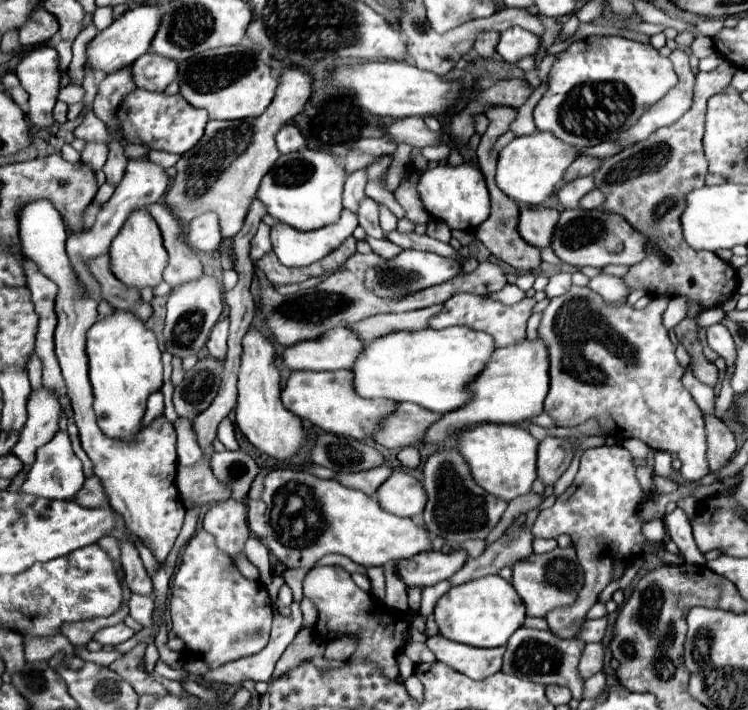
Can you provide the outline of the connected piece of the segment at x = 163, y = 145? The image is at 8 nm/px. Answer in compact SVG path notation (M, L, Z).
M134 89L128 93L118 111L118 129L122 131L122 139L126 143L138 143L146 145L148 149L158 149L158 151L168 151L168 153L186 153L192 149L208 123L208 113L204 109L192 107L186 99L176 95L166 95L166 93L156 93L156 91L146 91L146 89Z

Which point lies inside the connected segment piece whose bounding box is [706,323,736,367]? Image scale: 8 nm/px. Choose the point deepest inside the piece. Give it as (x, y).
(719, 339)

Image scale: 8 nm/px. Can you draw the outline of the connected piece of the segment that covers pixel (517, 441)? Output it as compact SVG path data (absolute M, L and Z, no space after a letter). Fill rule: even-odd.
M478 423L456 433L458 451L466 461L472 479L490 495L512 501L526 495L536 479L538 441L520 425Z

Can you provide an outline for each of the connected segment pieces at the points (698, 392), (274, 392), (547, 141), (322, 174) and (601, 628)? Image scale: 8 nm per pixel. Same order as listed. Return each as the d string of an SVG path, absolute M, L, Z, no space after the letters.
M686 371L686 375L682 377L682 383L686 383L686 389L692 393L702 415L714 415L714 389L698 381L692 371Z
M250 327L242 339L242 365L238 373L238 405L236 405L236 425L246 435L246 439L262 453L276 459L290 459L296 455L304 443L304 425L300 417L290 413L280 401L280 369L276 367L276 349L270 339L266 339L256 327Z
M536 131L528 137L514 137L500 153L498 153L498 167L496 167L496 185L502 189L504 195L514 199L516 203L524 205L540 205L544 203L556 183L562 179L566 167L578 157L578 149L558 141L552 133Z
M300 149L280 155L276 165L262 177L256 199L262 201L266 211L298 231L314 231L334 223L342 211L342 185L346 171L336 163L330 153Z
M606 616L599 619L588 619L582 626L578 637L585 643L600 642L603 640L608 626Z

